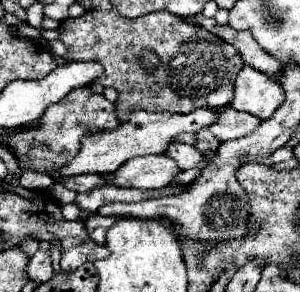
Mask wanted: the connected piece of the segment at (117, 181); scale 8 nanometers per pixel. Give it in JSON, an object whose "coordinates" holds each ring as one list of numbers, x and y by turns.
{"coordinates":[[155,154,147,158,127,160,117,172,107,174,107,184,117,188,137,188,137,190,159,190,167,186,179,172,175,162,165,154]]}

